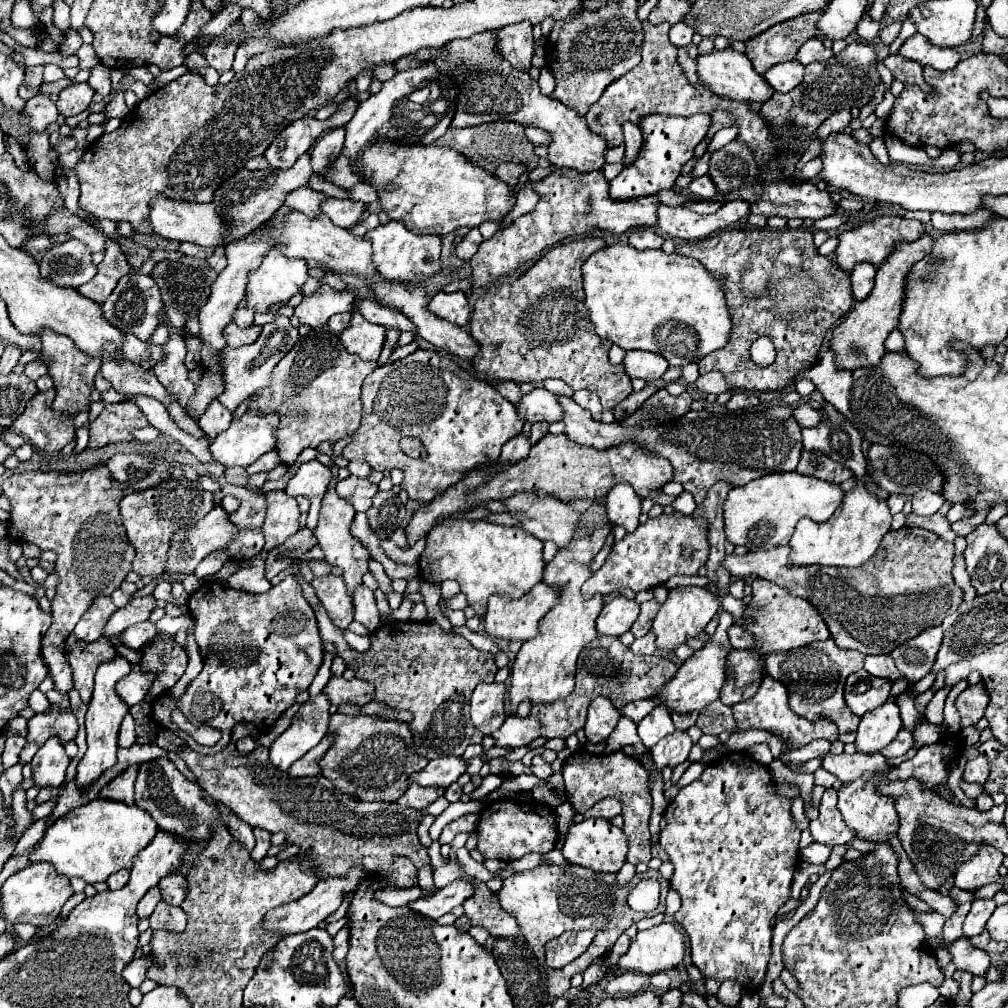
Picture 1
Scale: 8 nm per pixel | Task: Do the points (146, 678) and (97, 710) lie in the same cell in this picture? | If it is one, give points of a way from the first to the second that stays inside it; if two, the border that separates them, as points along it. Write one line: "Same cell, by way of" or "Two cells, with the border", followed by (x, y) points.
Two cells, with the border (130, 707), (124, 702), (124, 700), (120, 698), (120, 696), (117, 695), (115, 687), (116, 684), (124, 676), (130, 674), (134, 666)

